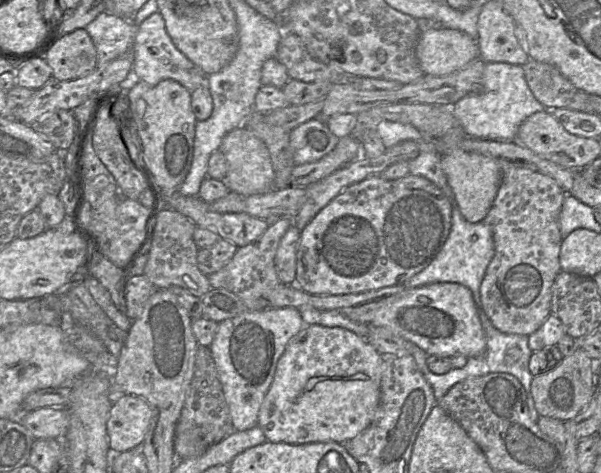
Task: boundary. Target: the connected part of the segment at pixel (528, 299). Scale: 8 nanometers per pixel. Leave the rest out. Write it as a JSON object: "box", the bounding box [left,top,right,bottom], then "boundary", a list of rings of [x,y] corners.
{"box":[480,167,565,336],"boundary":[[[501,167],[501,184],[484,218],[492,230],[495,253],[480,286],[480,299],[493,326],[503,333],[529,336],[551,314],[552,285],[562,271],[559,254],[563,237],[558,219],[565,195],[557,182],[547,175],[522,167]]]}

